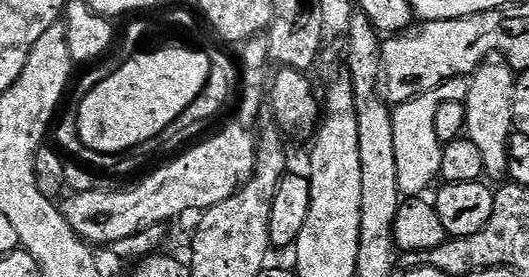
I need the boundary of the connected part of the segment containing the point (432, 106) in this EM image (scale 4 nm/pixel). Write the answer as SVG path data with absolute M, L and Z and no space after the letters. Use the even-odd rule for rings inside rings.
M467 78L451 79L441 87L436 87L424 95L419 95L417 99L398 103L392 107L394 161L398 165L398 185L405 196L423 196L425 194L423 191L432 182L437 182L444 149L438 141L437 131L434 130L434 116L438 114L438 108L441 105L446 105L446 101L463 103L468 98L468 84Z

